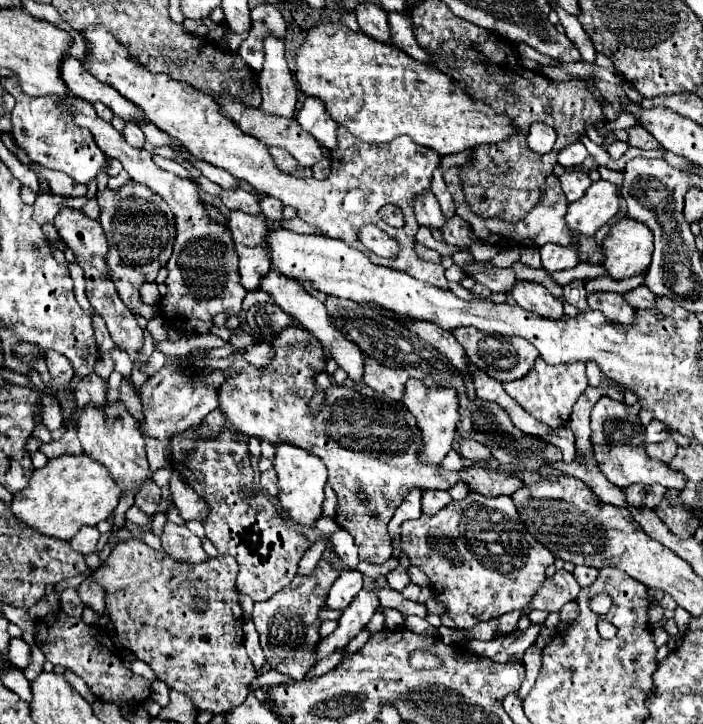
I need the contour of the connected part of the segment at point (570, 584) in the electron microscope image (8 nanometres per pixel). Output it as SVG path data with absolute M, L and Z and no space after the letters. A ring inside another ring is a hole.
M558 570L552 580L546 580L540 594L530 604L530 610L544 610L544 612L558 612L566 602L574 600L580 592L578 582L566 570Z

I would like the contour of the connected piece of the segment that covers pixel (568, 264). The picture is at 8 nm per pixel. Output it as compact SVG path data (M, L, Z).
M546 244L540 248L542 254L542 266L548 272L556 270L568 270L580 264L580 252L576 250L576 244L572 246L558 246L558 244Z

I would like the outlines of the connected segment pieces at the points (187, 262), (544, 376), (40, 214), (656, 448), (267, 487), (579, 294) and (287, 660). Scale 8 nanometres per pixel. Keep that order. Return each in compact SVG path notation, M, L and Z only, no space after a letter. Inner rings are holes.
M70 94L66 100L58 102L58 106L62 106L66 112L72 114L76 126L88 128L94 134L96 144L104 150L104 154L108 154L108 158L118 158L134 182L154 190L162 200L166 200L166 204L174 212L176 238L174 238L172 256L166 264L168 294L160 300L160 312L164 320L182 334L202 334L202 332L210 332L212 318L218 312L224 312L228 316L238 314L240 304L248 290L240 284L238 266L236 266L238 256L234 250L232 234L226 226L216 226L216 222L208 222L208 214L204 214L202 194L198 192L198 188L190 180L178 178L176 174L158 168L150 152L126 144L124 136L116 132L112 124L104 122L96 114L94 106L84 98Z
M536 360L534 370L530 370L524 378L516 382L504 384L504 390L524 408L528 414L532 414L536 420L542 424L548 424L552 428L564 426L570 418L572 406L576 398L586 390L588 378L584 374L584 362L574 362L574 364L564 364L564 366L550 366L544 360Z
M38 194L36 202L32 204L32 218L38 224L52 222L56 216L56 210L60 206L72 206L72 208L82 208L88 202L88 198L62 198L62 196L48 196L48 194Z
M664 440L664 442L658 442L658 444L646 444L646 454L658 462L664 462L668 464L674 456L676 456L676 448L678 444L674 440Z
M274 468L260 474L260 490L268 496L276 496L276 472L274 472Z
M574 280L570 284L564 286L564 300L572 306L576 306L578 310L586 312L588 304L586 304L586 292L584 292L584 282L586 280Z
M320 560L312 574L296 576L288 586L284 586L284 590L276 592L270 600L254 604L252 620L260 634L260 646L264 650L266 662L274 670L288 674L294 680L302 680L304 674L316 664L312 658L312 646L316 646L316 642L320 640L320 620L316 614L322 608L328 586L332 586L336 578L338 570L334 570L328 562Z

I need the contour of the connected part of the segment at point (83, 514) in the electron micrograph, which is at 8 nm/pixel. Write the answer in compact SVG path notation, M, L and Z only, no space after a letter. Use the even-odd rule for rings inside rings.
M86 454L58 456L48 460L44 468L32 472L30 484L20 490L20 494L14 494L10 510L20 522L44 536L72 540L82 526L96 526L98 522L108 520L118 506L118 498L120 488L112 482L108 470L104 470L96 460Z

